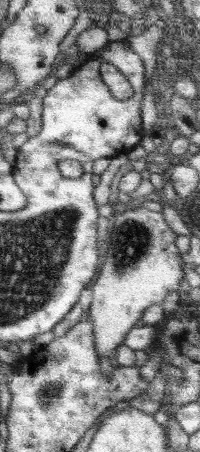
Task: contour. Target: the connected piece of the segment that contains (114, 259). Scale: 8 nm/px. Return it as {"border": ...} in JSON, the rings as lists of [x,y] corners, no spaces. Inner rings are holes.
{"border":[[[127,209],[114,218],[106,258],[92,286],[92,304],[86,310],[95,325],[96,350],[103,358],[114,359],[125,336],[150,306],[162,306],[170,292],[180,291],[184,262],[176,248],[178,234],[164,222],[162,212]]]}

